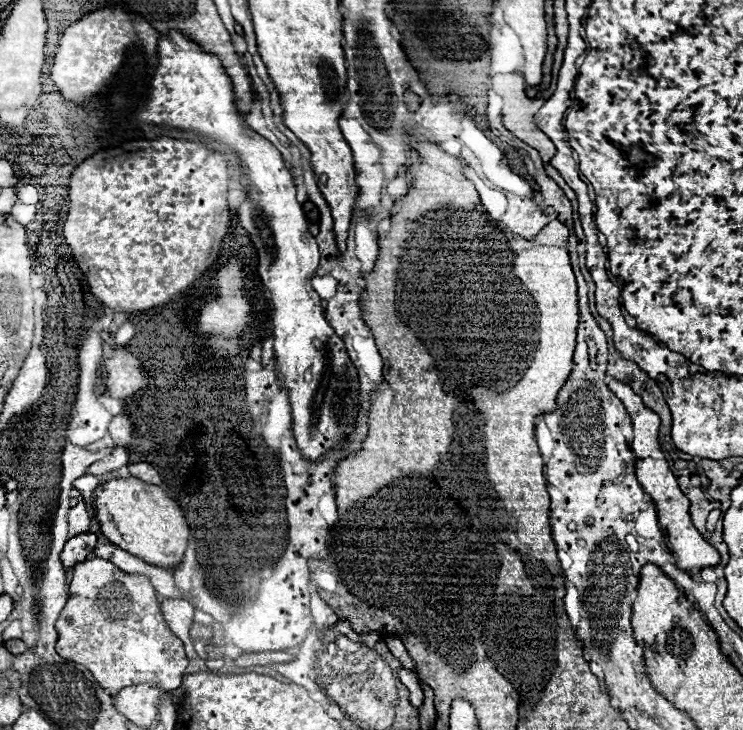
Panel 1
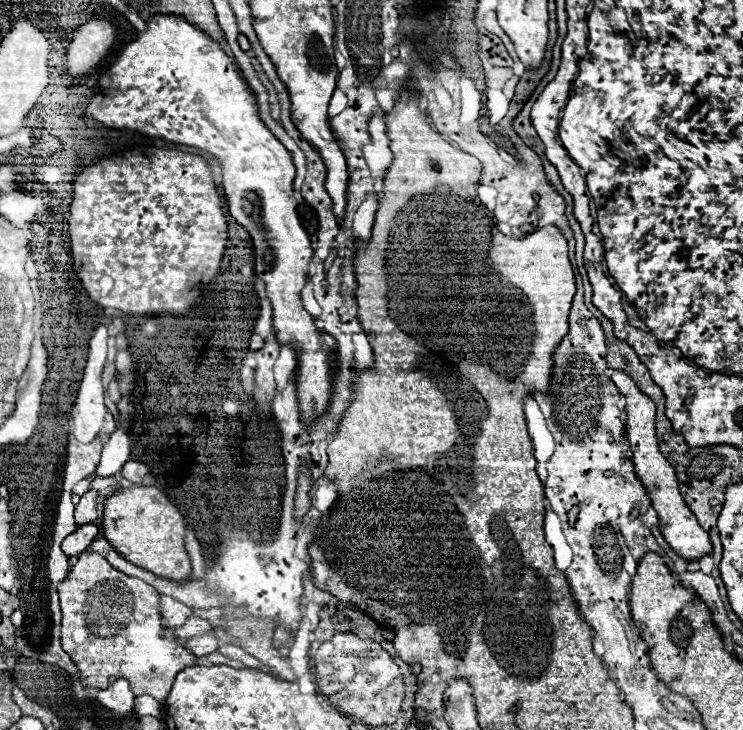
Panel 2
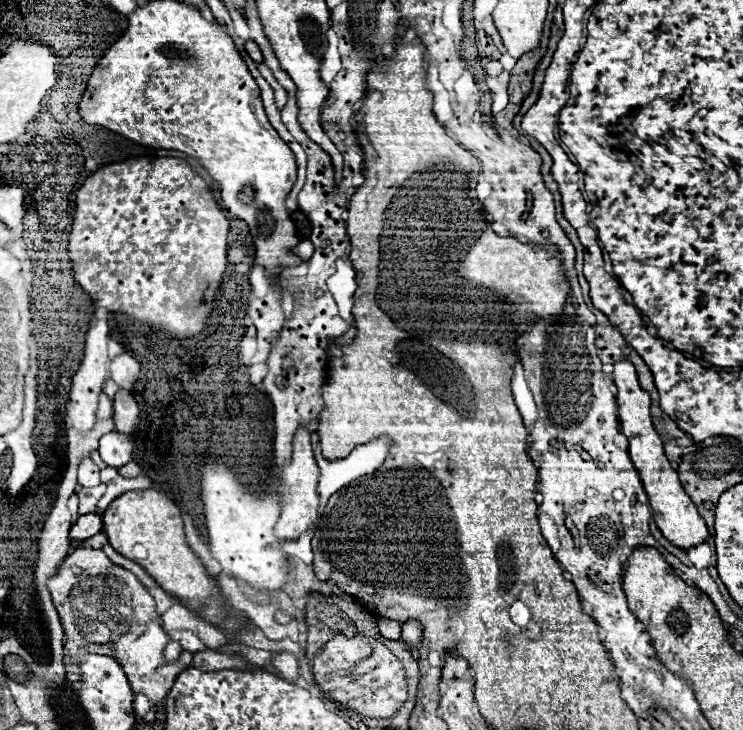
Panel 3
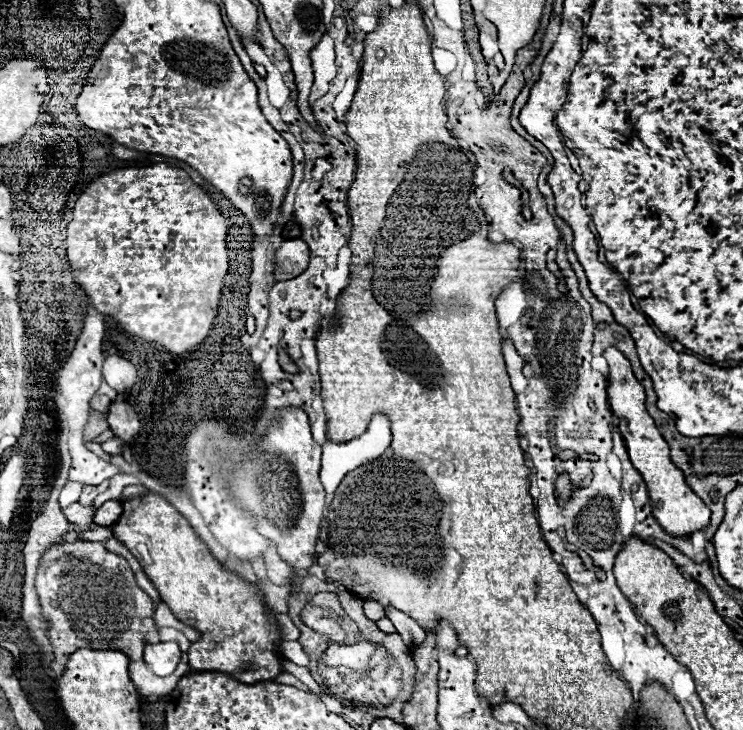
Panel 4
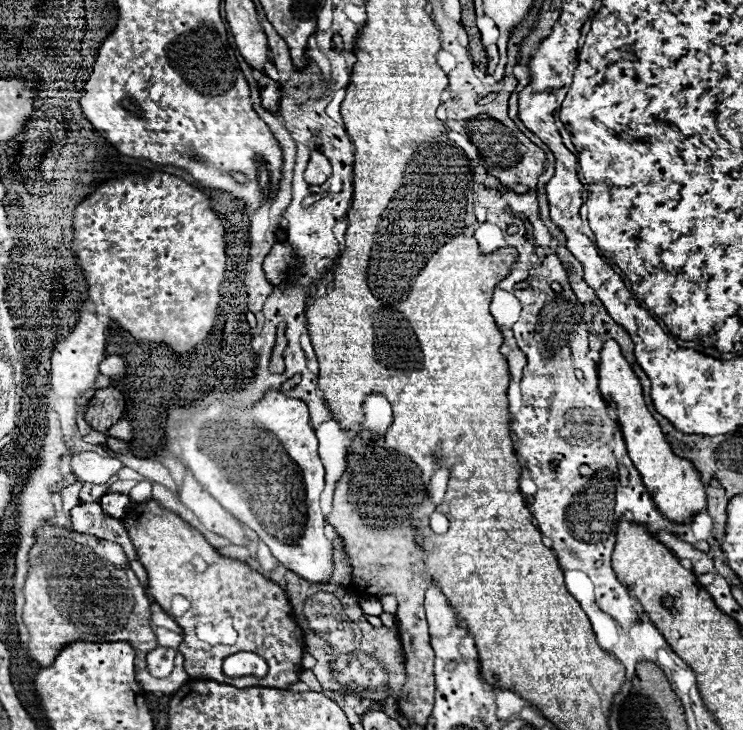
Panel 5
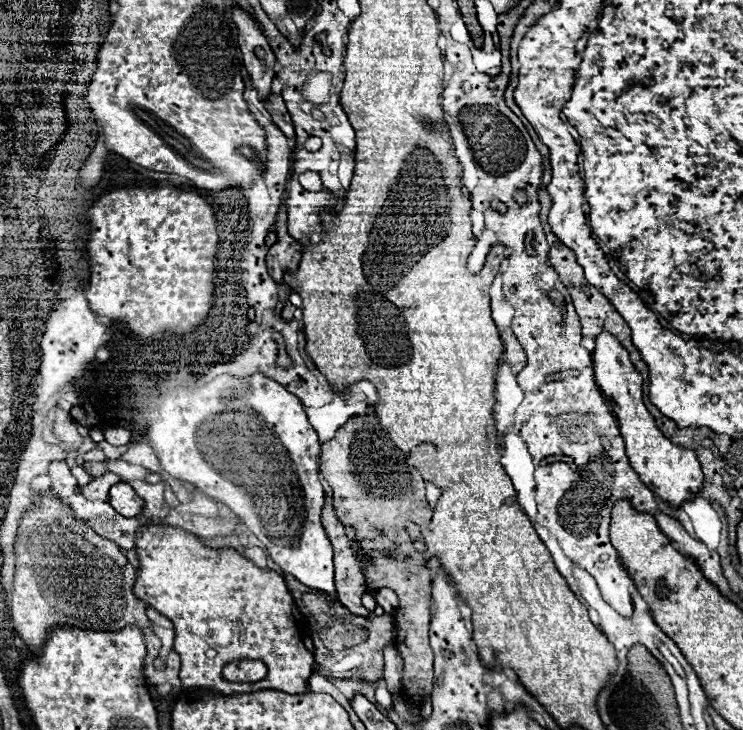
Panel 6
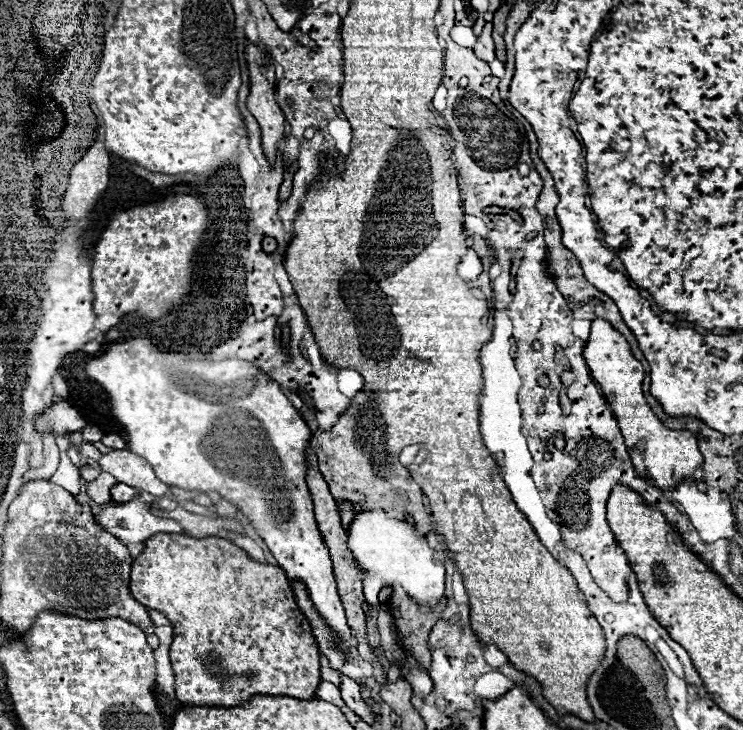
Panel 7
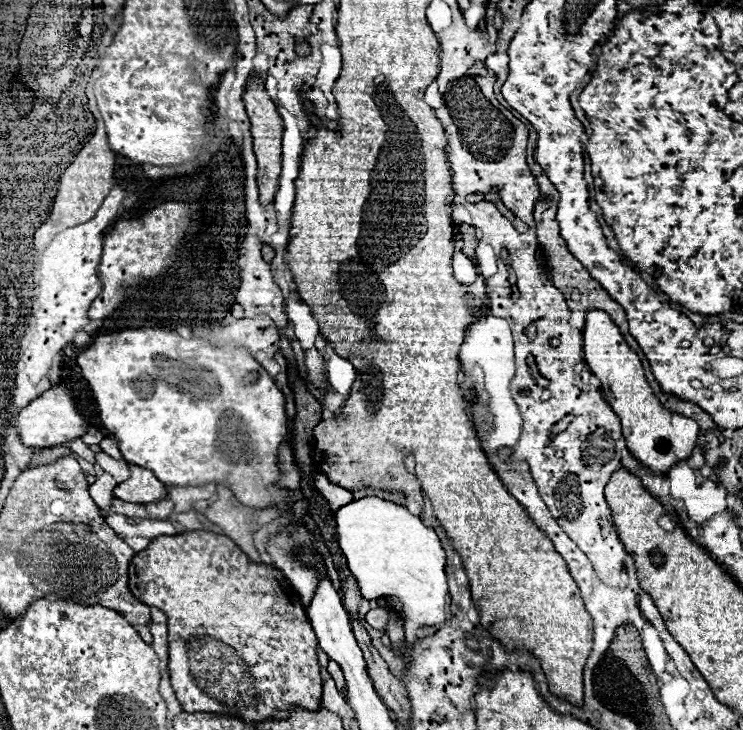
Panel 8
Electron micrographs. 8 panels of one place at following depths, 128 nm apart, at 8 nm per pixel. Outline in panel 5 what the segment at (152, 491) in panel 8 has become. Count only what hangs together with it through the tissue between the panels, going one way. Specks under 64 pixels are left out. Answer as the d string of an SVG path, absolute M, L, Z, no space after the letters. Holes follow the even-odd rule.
M112 492L112 494L104 494L100 498L100 504L102 504L102 510L112 518L122 518L126 514L126 508L132 504L132 500L128 494Z

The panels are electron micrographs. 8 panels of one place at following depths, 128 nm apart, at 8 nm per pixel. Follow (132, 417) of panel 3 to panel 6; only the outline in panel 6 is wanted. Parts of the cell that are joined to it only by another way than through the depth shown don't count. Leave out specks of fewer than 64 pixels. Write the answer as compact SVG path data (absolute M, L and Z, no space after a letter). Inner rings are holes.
M106 428L104 440L112 446L124 446L124 444L130 442L130 432L124 430L124 428Z

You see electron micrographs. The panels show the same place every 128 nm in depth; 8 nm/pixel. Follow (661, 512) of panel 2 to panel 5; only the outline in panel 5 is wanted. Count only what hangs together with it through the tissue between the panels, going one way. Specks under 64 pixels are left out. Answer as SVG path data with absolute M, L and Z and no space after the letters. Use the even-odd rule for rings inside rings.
M606 340L606 344L602 346L598 376L600 376L600 392L608 394L618 406L616 414L618 414L618 424L626 442L628 456L632 458L636 470L640 472L658 510L666 514L666 518L670 518L672 522L686 522L688 518L698 514L702 508L706 508L706 492L700 482L698 470L692 466L690 460L680 458L672 452L658 422L652 418L652 414L648 412L644 404L640 378L634 374L634 370L626 362L616 340Z

